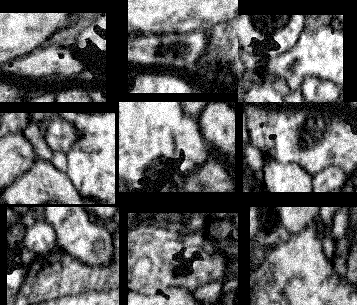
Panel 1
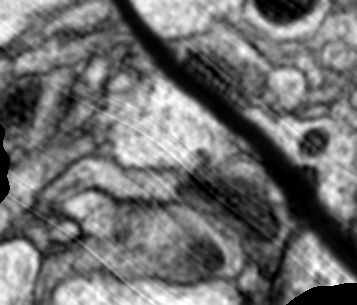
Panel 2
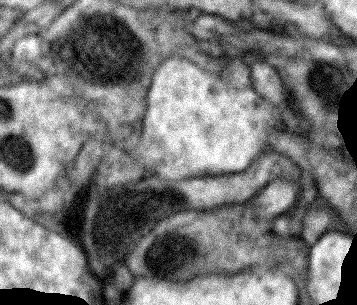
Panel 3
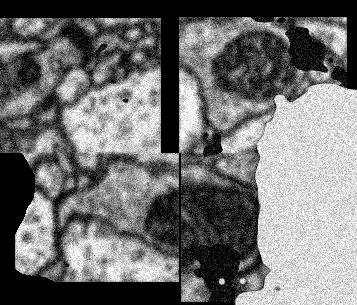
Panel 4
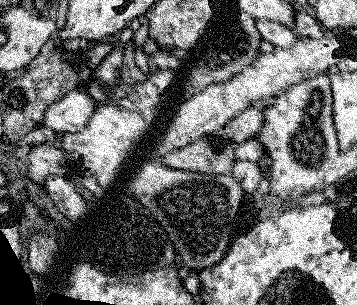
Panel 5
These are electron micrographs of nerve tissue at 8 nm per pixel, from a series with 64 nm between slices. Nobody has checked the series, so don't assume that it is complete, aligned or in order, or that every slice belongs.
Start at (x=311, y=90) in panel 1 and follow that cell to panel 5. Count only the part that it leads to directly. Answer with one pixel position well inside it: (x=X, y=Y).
(x=258, y=3)

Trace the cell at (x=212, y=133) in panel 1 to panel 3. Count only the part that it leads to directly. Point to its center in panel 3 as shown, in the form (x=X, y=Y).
(x=89, y=157)

